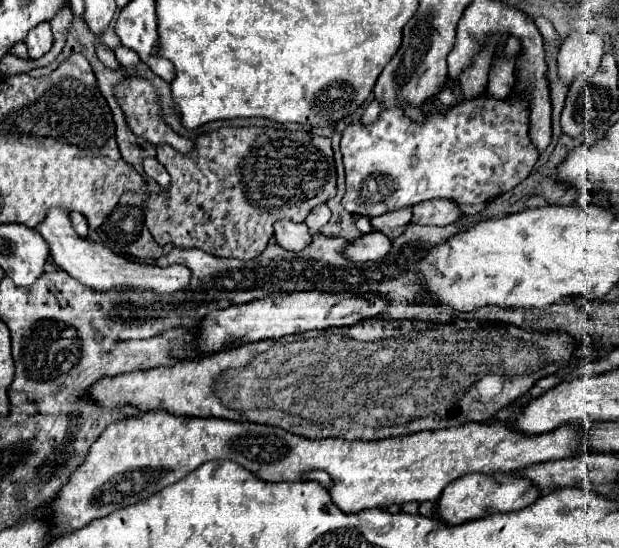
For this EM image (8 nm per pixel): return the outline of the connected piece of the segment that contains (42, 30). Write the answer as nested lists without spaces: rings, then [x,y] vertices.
[[[41,22],[39,26],[35,26],[27,38],[25,44],[29,44],[29,56],[31,58],[41,58],[43,54],[47,54],[53,46],[53,34],[51,34],[51,26],[47,22]]]

